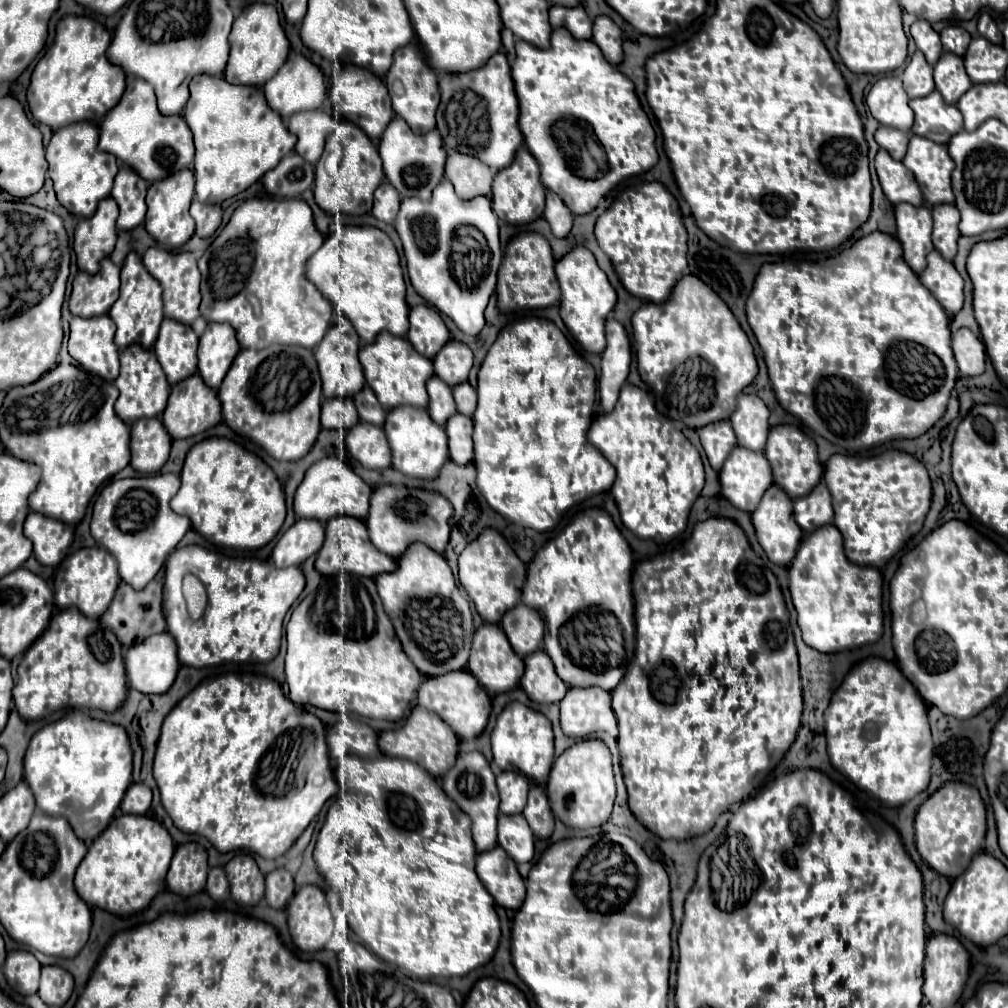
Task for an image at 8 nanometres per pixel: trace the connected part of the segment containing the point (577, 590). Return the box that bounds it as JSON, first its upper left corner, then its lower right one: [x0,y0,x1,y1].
[521,509,635,691]

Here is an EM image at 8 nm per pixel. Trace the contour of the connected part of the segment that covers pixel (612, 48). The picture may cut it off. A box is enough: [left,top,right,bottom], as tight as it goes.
[593,17,623,65]

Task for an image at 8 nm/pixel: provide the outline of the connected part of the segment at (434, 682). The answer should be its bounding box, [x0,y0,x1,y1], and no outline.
[417,671,491,739]

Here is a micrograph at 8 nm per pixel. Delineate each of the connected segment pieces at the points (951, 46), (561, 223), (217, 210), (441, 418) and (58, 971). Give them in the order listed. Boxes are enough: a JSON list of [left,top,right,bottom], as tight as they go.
[[941,25,971,57],[543,191,573,237],[191,199,223,239],[427,375,457,427],[39,965,73,1007]]

